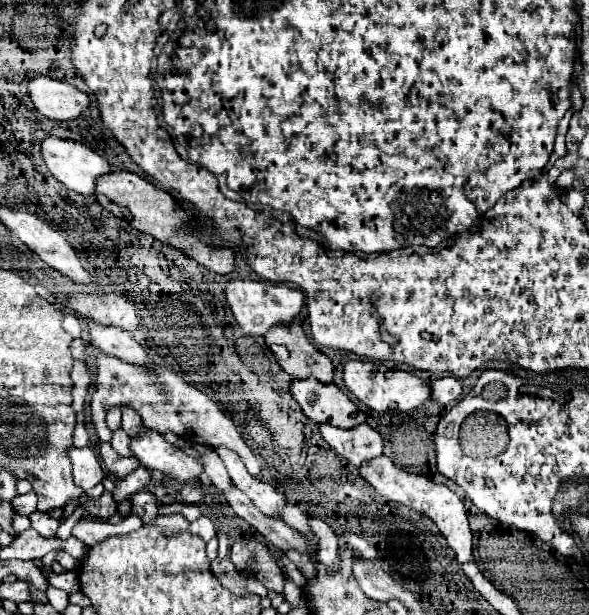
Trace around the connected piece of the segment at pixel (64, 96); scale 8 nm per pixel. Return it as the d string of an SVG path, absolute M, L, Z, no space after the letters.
M50 76L32 78L28 94L34 106L50 120L76 120L90 110L88 94Z

